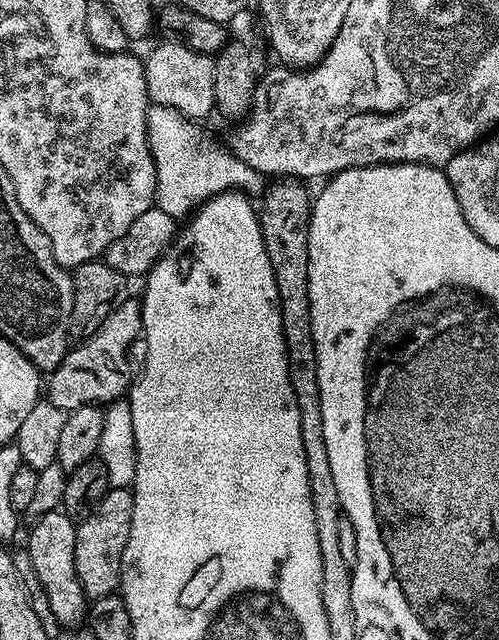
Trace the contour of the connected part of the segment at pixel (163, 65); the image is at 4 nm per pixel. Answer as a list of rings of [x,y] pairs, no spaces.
[[[169,40],[162,46],[157,46],[150,52],[149,58],[144,59],[145,79],[150,103],[166,106],[178,110],[184,118],[202,120],[215,107],[215,68],[213,58],[207,54],[200,54],[186,46],[180,40]]]

